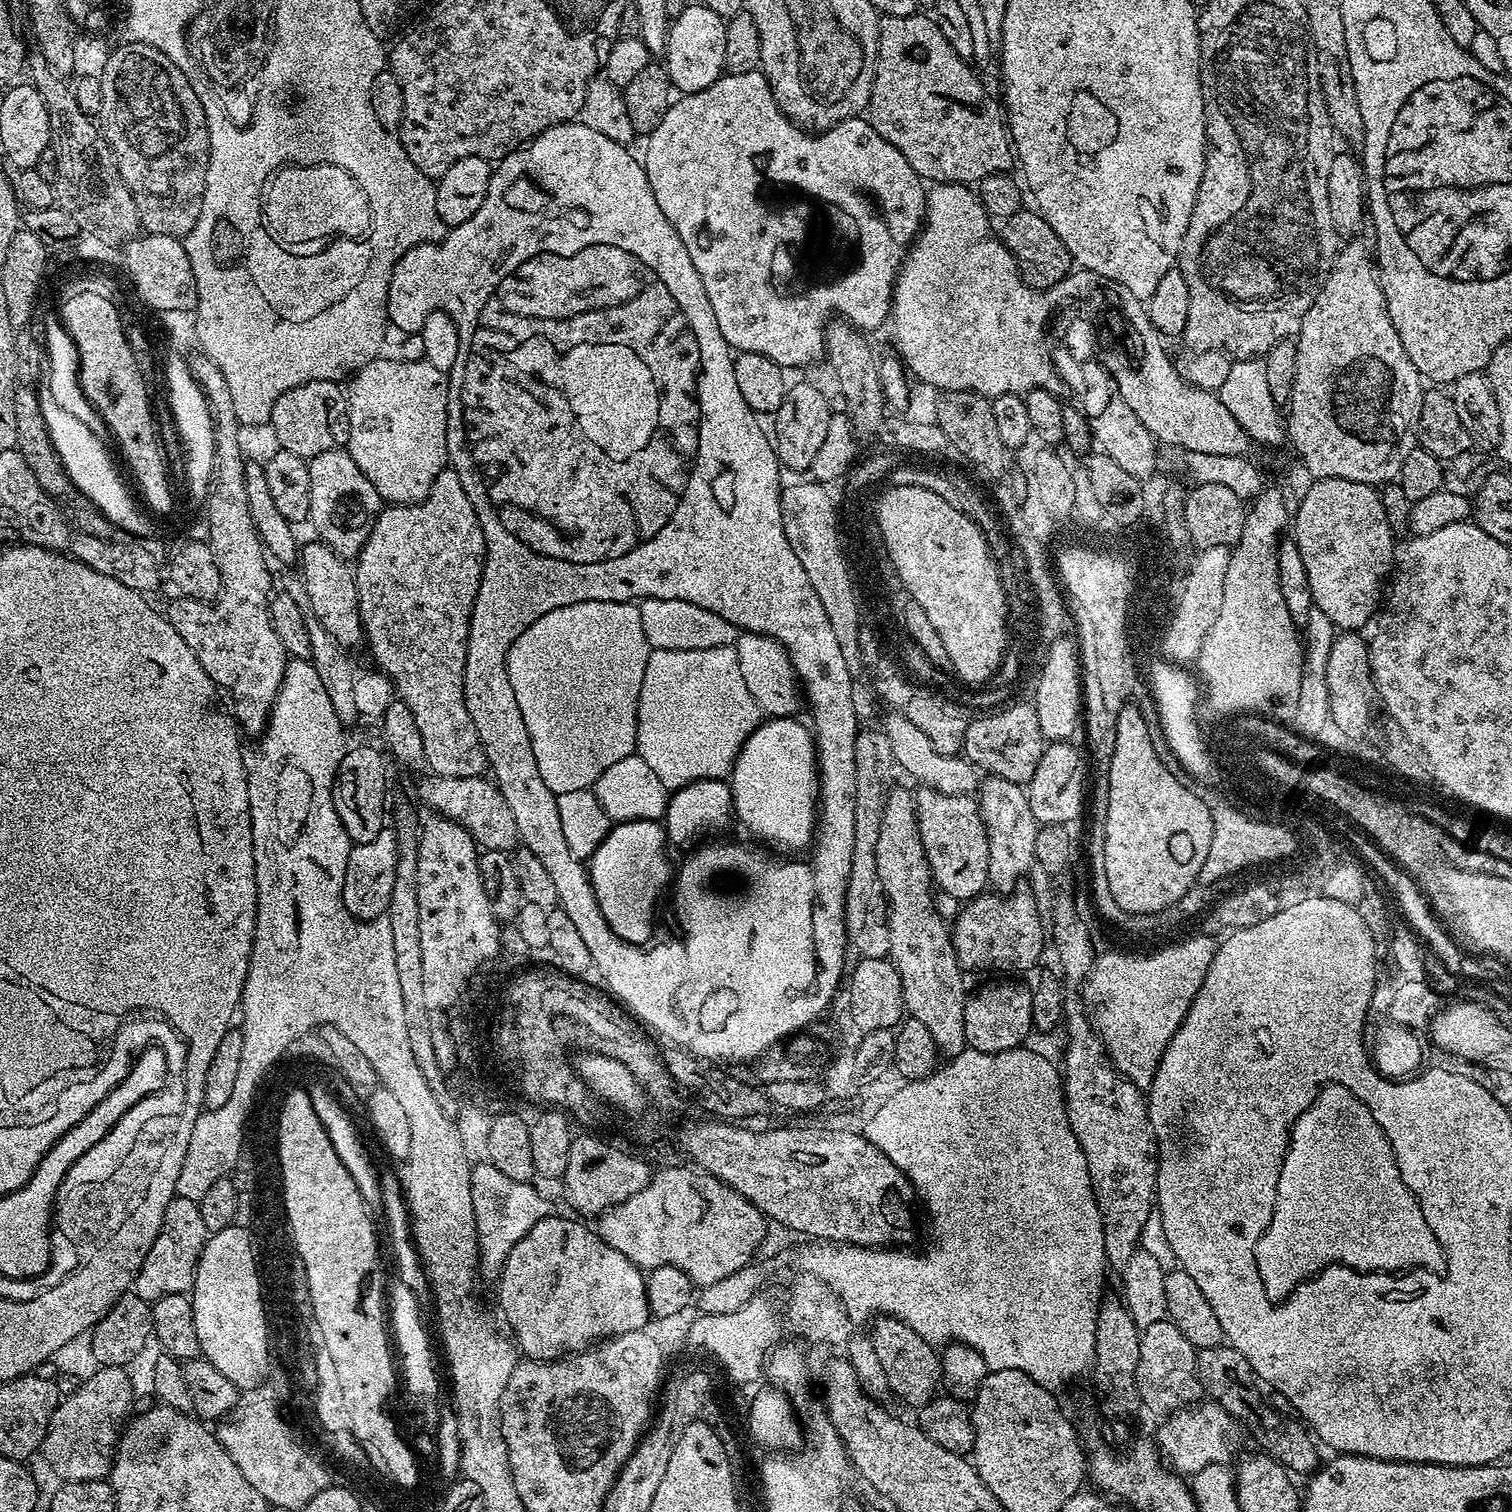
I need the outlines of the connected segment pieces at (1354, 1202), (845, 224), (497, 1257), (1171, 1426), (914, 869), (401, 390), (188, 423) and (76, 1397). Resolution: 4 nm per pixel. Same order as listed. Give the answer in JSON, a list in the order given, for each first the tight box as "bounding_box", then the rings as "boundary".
[{"bounding_box":[1256,1083,1446,1302],"boundary":[[[1329,1083],[1321,1088],[1315,1102],[1292,1124],[1292,1131],[1288,1134],[1288,1149],[1284,1151],[1282,1170],[1278,1174],[1278,1190],[1270,1226],[1264,1231],[1262,1238],[1258,1238],[1256,1265],[1258,1274],[1262,1278],[1262,1286],[1266,1290],[1266,1298],[1273,1302],[1287,1300],[1300,1284],[1312,1279],[1317,1272],[1327,1270],[1331,1264],[1345,1264],[1347,1268],[1355,1268],[1357,1272],[1403,1274],[1409,1270],[1425,1268],[1427,1272],[1443,1273],[1446,1261],[1442,1246],[1438,1238],[1434,1238],[1434,1230],[1430,1230],[1426,1218],[1422,1218],[1422,1205],[1418,1197],[1410,1191],[1406,1182],[1402,1182],[1402,1174],[1396,1176],[1396,1171],[1398,1171],[1398,1162],[1384,1133],[1384,1125],[1375,1120],[1374,1114],[1370,1114],[1367,1103],[1351,1087],[1343,1083]]]},{"bounding_box":[642,70,926,370],"boundary":[[[757,70],[746,74],[724,74],[706,86],[706,90],[681,95],[666,110],[666,118],[658,122],[658,126],[647,136],[645,144],[648,145],[644,148],[642,163],[650,190],[654,190],[654,198],[658,198],[658,206],[662,206],[662,214],[666,214],[670,226],[678,230],[678,238],[682,238],[682,246],[686,246],[690,262],[694,262],[694,270],[698,270],[698,278],[702,278],[702,286],[706,286],[706,298],[710,298],[714,318],[718,318],[718,330],[722,330],[729,348],[766,354],[766,358],[781,368],[791,370],[803,364],[812,364],[825,355],[824,328],[833,314],[844,314],[849,307],[847,319],[860,330],[880,328],[884,320],[886,324],[892,311],[896,277],[900,274],[906,249],[922,228],[926,211],[926,184],[912,169],[910,162],[902,158],[898,149],[890,146],[890,142],[883,140],[873,130],[867,119],[843,120],[832,128],[813,134],[781,112],[768,79]]]},{"bounding_box":[472,1162,549,1281],"boundary":[[[490,1162],[477,1163],[472,1170],[472,1201],[474,1202],[474,1220],[478,1230],[478,1246],[480,1247],[479,1275],[495,1281],[504,1268],[510,1250],[521,1238],[535,1226],[539,1220],[549,1215],[548,1200],[535,1188],[535,1183],[526,1180],[506,1178],[502,1170],[495,1168]]]},{"bounding_box":[1154,1402,1240,1476],"boundary":[[[1204,1402],[1169,1415],[1154,1435],[1157,1452],[1174,1472],[1193,1476],[1208,1465],[1225,1464],[1231,1461],[1236,1450],[1240,1428],[1228,1412],[1218,1405]]]},{"bounding_box":[876,789,966,1057],"boundary":[[[887,789],[876,857],[879,891],[888,899],[887,955],[902,978],[907,1015],[922,1022],[934,1042],[948,1048],[952,1057],[957,1056],[966,1047],[963,1036],[966,976],[956,957],[949,925],[935,909],[934,881],[918,830],[913,789]]]},{"bounding_box":[346,358,448,505],"boundary":[[[373,358],[351,377],[347,385],[350,438],[346,451],[358,462],[358,470],[370,478],[381,501],[389,505],[417,504],[432,493],[440,471],[448,464],[446,418],[448,417],[448,378],[425,359],[418,362]]]},{"bounding_box":[163,350,216,504],"boundary":[[[175,350],[169,351],[169,353],[168,356],[165,355],[163,361],[164,390],[174,427],[183,438],[183,445],[193,451],[191,462],[187,465],[188,483],[193,484],[190,495],[197,504],[202,504],[207,501],[207,496],[211,491],[212,461],[216,456],[215,419],[203,389],[192,377],[188,364],[189,359],[183,353]]]},{"bounding_box":[42,1366,132,1481],"boundary":[[[100,1366],[92,1377],[79,1385],[81,1388],[74,1389],[69,1396],[67,1393],[54,1410],[48,1423],[48,1433],[44,1435],[42,1456],[48,1459],[49,1466],[61,1476],[61,1481],[103,1480],[111,1473],[112,1457],[116,1454],[116,1445],[129,1419],[128,1411],[132,1408],[132,1380],[126,1373],[124,1368]]]}]

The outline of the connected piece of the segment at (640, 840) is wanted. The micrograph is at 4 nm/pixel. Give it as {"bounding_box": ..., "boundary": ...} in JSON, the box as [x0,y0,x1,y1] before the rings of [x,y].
{"bounding_box":[588,820,670,945],"boundary":[[[654,820],[613,825],[588,860],[589,876],[607,924],[628,944],[647,945],[654,928],[656,900],[670,878],[665,827]]]}

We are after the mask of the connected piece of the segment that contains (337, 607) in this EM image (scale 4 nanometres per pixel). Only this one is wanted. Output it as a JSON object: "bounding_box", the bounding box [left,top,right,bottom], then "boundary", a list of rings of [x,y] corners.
{"bounding_box":[298,542,365,650],"boundary":[[[313,542],[299,549],[298,569],[300,576],[304,579],[304,592],[308,595],[307,607],[310,612],[318,618],[318,622],[338,641],[342,647],[352,650],[356,643],[365,639],[364,626],[360,622],[360,603],[358,602],[358,586],[356,585],[356,573],[353,565],[343,556],[339,556],[334,550],[330,550],[325,544]]]}

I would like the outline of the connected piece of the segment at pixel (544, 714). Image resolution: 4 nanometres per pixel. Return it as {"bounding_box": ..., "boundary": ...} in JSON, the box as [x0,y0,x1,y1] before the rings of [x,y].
{"bounding_box":[508,600,653,797],"boundary":[[[591,600],[590,602],[574,602],[570,606],[562,606],[558,610],[550,610],[550,614],[542,614],[538,622],[534,622],[510,646],[508,651],[508,677],[514,690],[514,698],[518,701],[518,710],[522,710],[522,722],[526,722],[526,734],[530,734],[530,746],[534,746],[534,762],[538,762],[538,774],[542,774],[542,782],[550,786],[557,797],[565,793],[586,791],[595,785],[596,780],[616,762],[621,762],[636,750],[636,719],[640,702],[642,682],[646,678],[646,664],[653,648],[646,640],[642,630],[642,614],[635,603],[626,600]]]}

